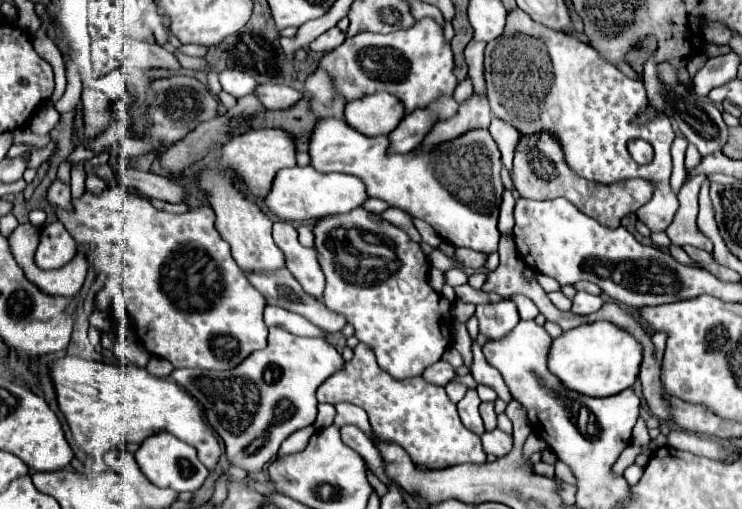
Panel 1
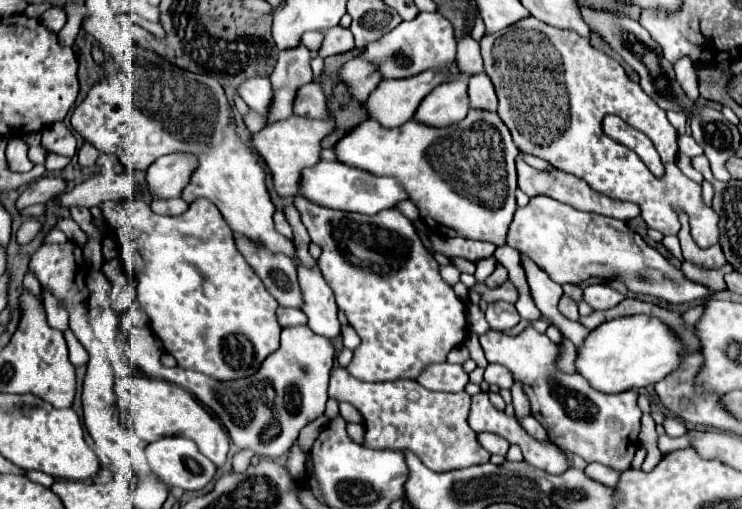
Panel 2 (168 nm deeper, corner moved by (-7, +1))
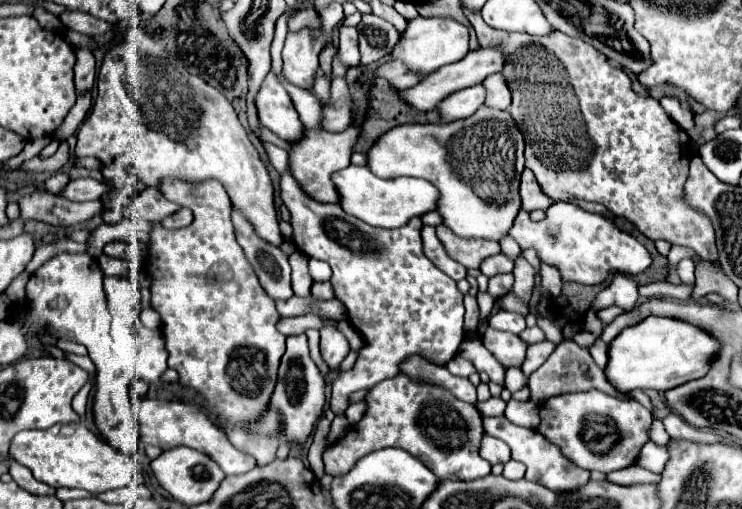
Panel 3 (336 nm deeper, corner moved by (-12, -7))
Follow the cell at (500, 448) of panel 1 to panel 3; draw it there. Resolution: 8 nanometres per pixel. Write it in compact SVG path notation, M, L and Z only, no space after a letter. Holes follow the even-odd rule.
M484 435L482 437L482 445L480 445L480 457L490 461L492 465L496 463L508 463L510 461L510 453L508 453L508 445L504 445L504 441Z

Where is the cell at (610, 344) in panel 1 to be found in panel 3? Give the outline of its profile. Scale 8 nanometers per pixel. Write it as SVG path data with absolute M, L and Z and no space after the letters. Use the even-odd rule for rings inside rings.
M646 317L634 327L624 329L608 351L608 381L620 391L632 389L656 389L668 391L692 379L700 379L710 371L710 363L720 349L720 341L708 331L690 325L688 321L668 317Z

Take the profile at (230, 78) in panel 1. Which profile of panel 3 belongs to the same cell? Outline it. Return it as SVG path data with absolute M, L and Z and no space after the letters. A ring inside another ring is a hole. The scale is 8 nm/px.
M268 73L256 97L260 123L288 143L298 143L304 137L304 125L292 105L292 99L274 73Z

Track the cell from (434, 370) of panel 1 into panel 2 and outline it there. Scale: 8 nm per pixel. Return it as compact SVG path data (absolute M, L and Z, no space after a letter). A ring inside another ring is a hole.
M439 363L431 369L425 369L421 377L417 377L417 383L421 383L425 389L431 391L463 391L469 383L469 375L463 371L461 365L451 363Z

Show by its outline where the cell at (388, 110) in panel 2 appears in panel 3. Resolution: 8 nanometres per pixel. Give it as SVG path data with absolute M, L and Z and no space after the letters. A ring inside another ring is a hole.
M478 47L474 51L470 51L464 59L460 59L458 63L446 65L430 75L424 77L424 81L420 85L416 85L416 89L408 89L404 91L404 97L408 97L408 101L412 101L412 105L416 105L416 109L434 109L442 99L446 99L450 93L456 93L464 87L472 87L476 83L482 83L488 75L502 71L504 67L504 55L500 47Z

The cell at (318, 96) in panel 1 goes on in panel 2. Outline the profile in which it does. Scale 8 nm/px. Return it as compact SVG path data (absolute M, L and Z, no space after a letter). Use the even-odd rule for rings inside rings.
M351 59L341 67L339 81L349 89L355 101L363 103L369 97L369 93L377 87L381 77L373 65L367 65L365 61L359 59Z

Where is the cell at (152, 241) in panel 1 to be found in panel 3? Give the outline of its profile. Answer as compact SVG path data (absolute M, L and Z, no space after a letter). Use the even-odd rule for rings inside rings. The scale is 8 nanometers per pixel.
M162 179L158 189L174 203L188 207L194 213L194 221L184 229L164 229L162 225L154 225L152 243L148 252L152 257L152 266L147 272L152 279L152 307L160 313L164 325L166 349L170 353L168 367L176 369L180 375L180 385L192 389L196 395L204 399L204 407L218 419L224 419L222 425L228 439L242 449L244 453L256 457L258 465L266 465L276 459L276 449L280 441L276 437L262 437L246 429L248 423L258 421L266 411L270 397L276 385L276 373L280 365L280 357L284 353L286 337L278 333L276 323L280 319L274 299L262 289L256 273L252 273L252 265L244 257L240 245L234 239L234 227L230 221L230 199L220 181L200 181L186 183L180 179Z

